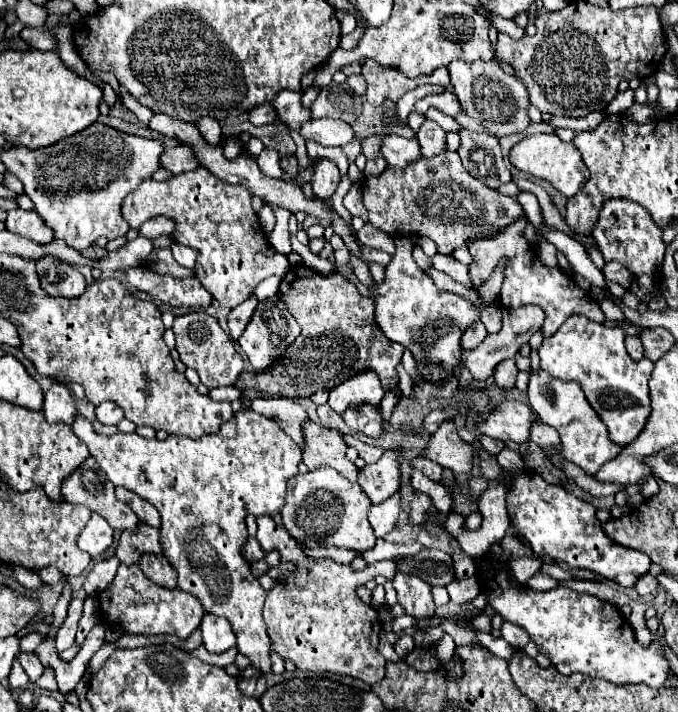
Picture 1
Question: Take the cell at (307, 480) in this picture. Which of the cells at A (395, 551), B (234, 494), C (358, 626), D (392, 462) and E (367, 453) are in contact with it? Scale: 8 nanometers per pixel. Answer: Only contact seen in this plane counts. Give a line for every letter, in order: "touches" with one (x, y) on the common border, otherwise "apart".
A: touches (370, 548)
B: touches (286, 491)
C: touches (289, 533)
D: touches (365, 492)
E: apart

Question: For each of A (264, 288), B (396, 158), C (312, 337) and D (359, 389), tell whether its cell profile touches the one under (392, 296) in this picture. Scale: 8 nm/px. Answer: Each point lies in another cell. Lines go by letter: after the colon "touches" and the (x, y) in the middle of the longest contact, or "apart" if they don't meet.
A: apart
B: apart
C: touches (377, 322)
D: apart

